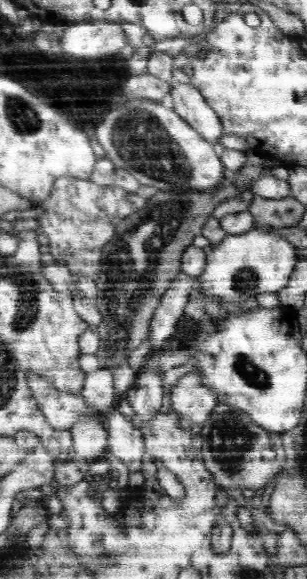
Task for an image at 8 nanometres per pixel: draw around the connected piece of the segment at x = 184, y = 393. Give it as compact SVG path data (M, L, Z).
M188 372L171 387L171 407L179 418L191 421L193 425L204 425L218 403L216 393L200 385L200 373Z

